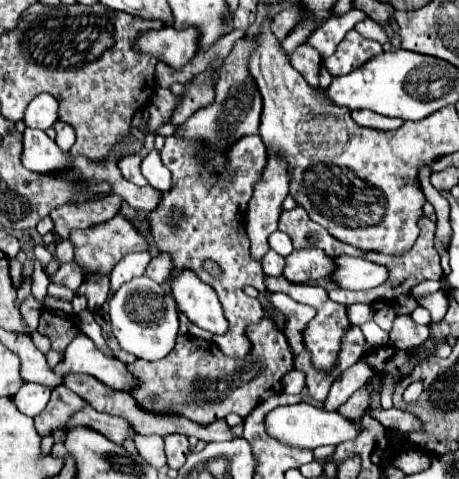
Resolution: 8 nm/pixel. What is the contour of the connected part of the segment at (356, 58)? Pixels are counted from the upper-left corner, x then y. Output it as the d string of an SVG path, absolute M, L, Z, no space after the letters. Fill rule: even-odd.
M350 30L346 38L338 44L338 50L323 60L332 76L344 76L360 68L368 58L382 52L382 46L374 40L360 36L356 30Z

